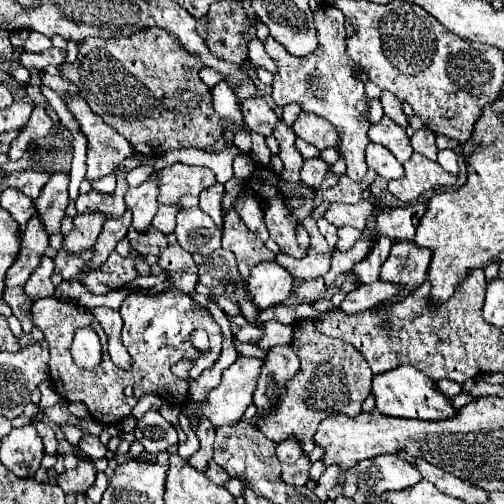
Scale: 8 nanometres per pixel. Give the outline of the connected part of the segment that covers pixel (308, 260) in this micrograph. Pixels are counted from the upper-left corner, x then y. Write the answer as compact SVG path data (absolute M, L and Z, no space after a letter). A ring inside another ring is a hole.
M311 214L302 221L310 236L310 249L304 259L292 259L288 255L278 255L276 261L288 269L294 277L300 279L314 279L314 277L324 277L330 269L332 261L332 247L326 243L326 239L318 233L316 220L312 219Z

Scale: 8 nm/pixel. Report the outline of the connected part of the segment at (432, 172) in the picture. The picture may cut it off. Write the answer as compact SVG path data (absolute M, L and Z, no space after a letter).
M414 153L404 163L406 175L396 181L388 181L388 191L398 197L400 201L414 201L418 195L422 195L428 189L434 187L452 187L456 183L456 177L444 169L436 161L430 161L422 157L420 153Z

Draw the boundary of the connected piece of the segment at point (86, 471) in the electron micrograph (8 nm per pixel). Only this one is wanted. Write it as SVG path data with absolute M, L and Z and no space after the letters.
M80 459L80 465L78 467L74 467L70 471L64 471L62 475L56 477L58 485L62 487L62 491L64 493L74 493L74 495L76 493L82 493L84 495L92 487L94 479L96 479L94 465L88 463L88 461L82 461L82 459Z

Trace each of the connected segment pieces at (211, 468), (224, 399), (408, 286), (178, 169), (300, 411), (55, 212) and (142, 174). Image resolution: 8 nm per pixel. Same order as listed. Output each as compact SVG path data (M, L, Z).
M210 461L210 463L208 463L208 467L206 467L204 475L206 475L212 483L216 483L216 485L224 485L224 483L230 479L230 475L228 475L224 469L220 469L214 461Z
M238 355L238 359L222 373L220 387L212 389L200 403L198 415L206 415L214 427L240 421L242 413L252 403L262 365L264 359Z
M414 241L394 243L388 259L382 265L380 277L384 281L396 281L398 285L404 285L404 293L400 297L394 297L388 303L400 301L412 289L416 289L426 279L426 269L430 261L432 261L430 249L418 247Z
M176 163L158 171L160 177L160 205L176 205L182 195L200 195L206 187L216 183L216 175L208 167L194 167Z
M300 319L294 325L292 349L302 363L300 373L288 383L288 393L284 395L284 401L280 401L280 409L276 409L276 413L272 413L268 421L254 423L274 443L280 443L288 435L300 437L304 451L312 453L314 433L324 419L334 413L346 413L348 417L360 413L364 399L370 395L370 383L374 373L354 345L320 333L314 319Z
M56 171L56 173L52 173L46 187L42 189L40 197L34 199L36 209L40 209L44 213L44 225L48 225L48 235L60 231L62 219L66 215L68 183L70 183L70 175L66 171Z
M136 167L126 175L126 179L128 179L130 187L138 187L150 177L150 173L152 173L152 167Z

